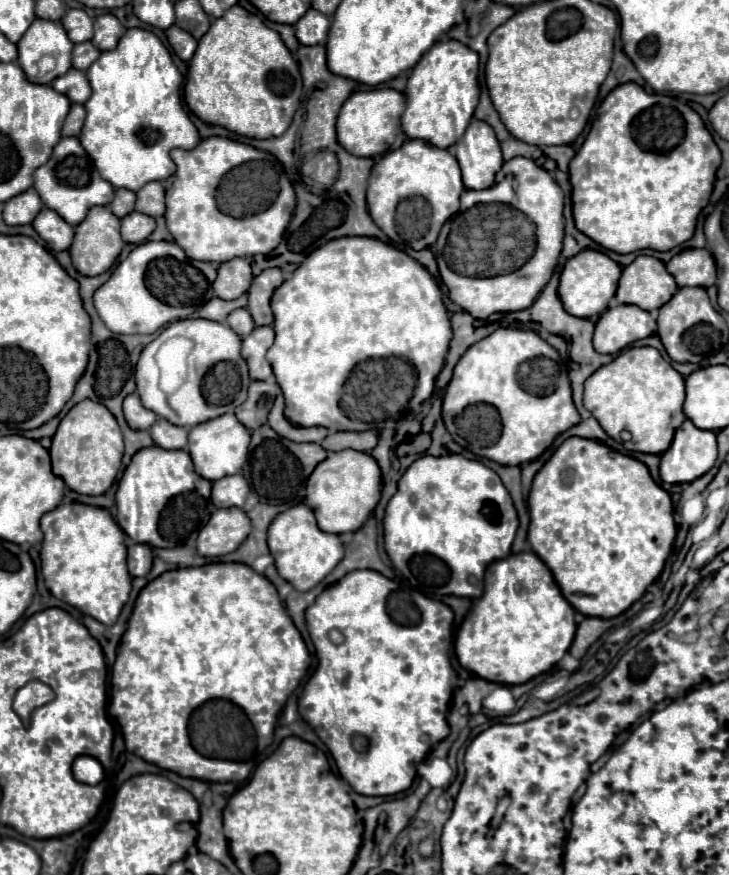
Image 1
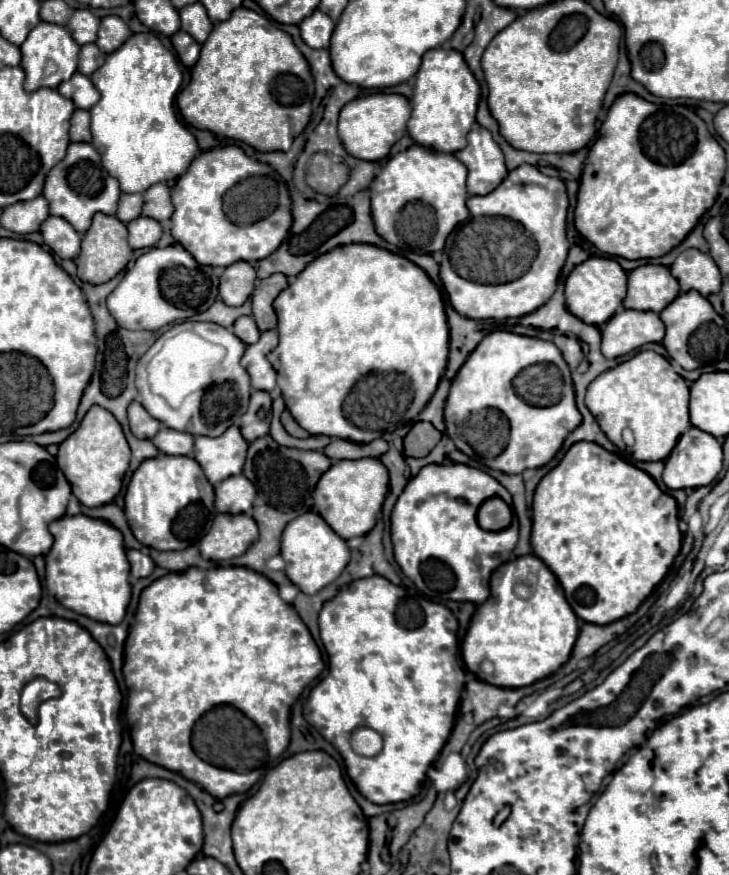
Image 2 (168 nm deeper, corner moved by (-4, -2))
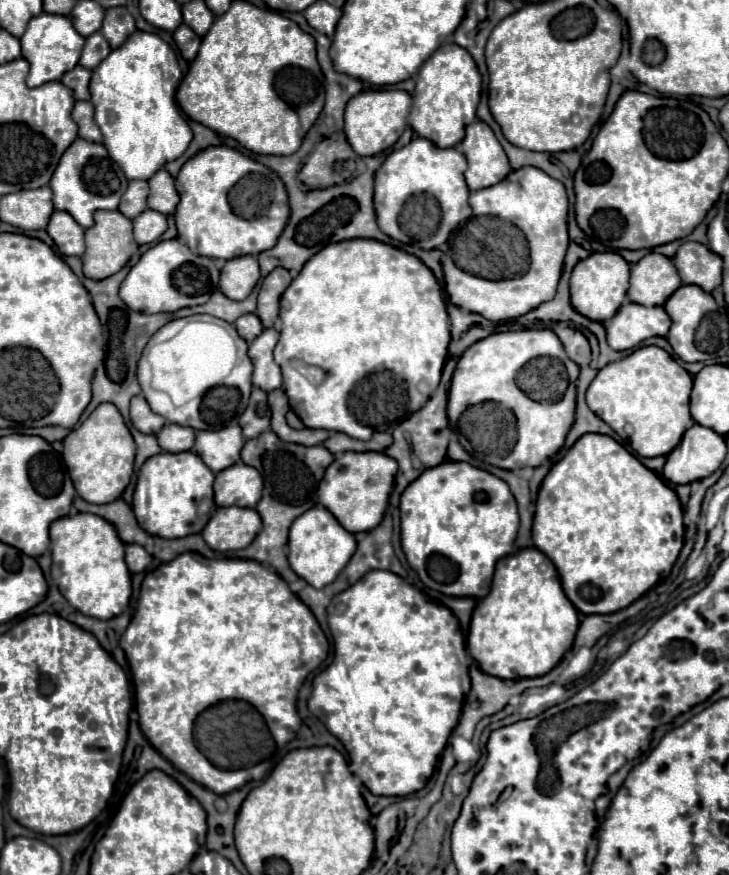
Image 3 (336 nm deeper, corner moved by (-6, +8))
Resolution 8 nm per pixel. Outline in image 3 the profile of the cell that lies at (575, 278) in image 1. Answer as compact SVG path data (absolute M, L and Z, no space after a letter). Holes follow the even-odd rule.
M618 252L590 254L586 260L580 260L572 270L572 278L570 278L572 306L588 320L596 320L596 322L610 320L626 298L628 278L630 278L630 264Z

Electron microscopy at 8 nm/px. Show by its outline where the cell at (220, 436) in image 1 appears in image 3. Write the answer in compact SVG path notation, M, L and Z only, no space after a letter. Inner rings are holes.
M230 424L218 432L196 432L194 452L204 460L204 464L216 474L240 460L240 450L244 446L244 436L238 424Z

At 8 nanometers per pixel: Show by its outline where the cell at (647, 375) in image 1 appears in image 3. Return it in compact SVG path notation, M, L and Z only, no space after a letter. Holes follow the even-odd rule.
M646 346L646 348L640 348L636 352L632 352L630 356L618 360L618 362L612 362L608 366L604 366L596 378L592 380L588 392L586 392L586 402L588 402L588 408L598 416L602 418L620 438L628 440L632 450L638 454L638 456L644 456L644 458L654 458L654 456L666 456L670 454L682 434L694 424L692 416L690 416L690 410L688 410L688 400L692 392L692 374L688 374L666 350L658 348L658 346ZM624 424L632 424L634 432L630 436L624 434Z

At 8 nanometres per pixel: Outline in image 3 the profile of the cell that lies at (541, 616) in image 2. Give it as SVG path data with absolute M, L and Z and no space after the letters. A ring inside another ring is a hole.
M524 548L500 558L492 588L472 614L467 649L482 672L504 678L536 678L548 674L572 648L578 630L578 612L568 602L556 568L536 548Z

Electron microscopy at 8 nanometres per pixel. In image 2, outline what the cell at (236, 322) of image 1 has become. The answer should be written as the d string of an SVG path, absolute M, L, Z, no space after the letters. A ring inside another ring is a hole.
M240 316L234 326L232 326L232 332L244 342L244 344L254 344L260 336L260 330L258 326L254 324L254 318L252 316Z

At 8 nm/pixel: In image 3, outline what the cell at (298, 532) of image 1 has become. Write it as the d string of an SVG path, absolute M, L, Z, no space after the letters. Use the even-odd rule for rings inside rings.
M314 506L312 510L298 516L290 526L288 562L292 570L314 588L324 588L330 582L334 582L336 576L344 570L344 566L350 562L354 552L356 552L354 534L344 530L338 524L338 520L328 510L324 510L324 506Z

